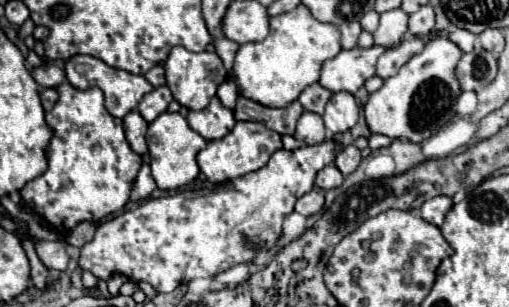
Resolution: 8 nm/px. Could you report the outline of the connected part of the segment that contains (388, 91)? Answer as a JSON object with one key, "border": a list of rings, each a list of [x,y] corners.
{"border":[[[438,35],[430,39],[422,53],[414,55],[394,77],[384,81],[382,89],[368,97],[364,105],[368,129],[390,139],[404,137],[412,143],[422,143],[452,121],[456,117],[456,99],[460,95],[460,85],[456,79],[456,63],[460,57],[460,47],[448,37]]]}

